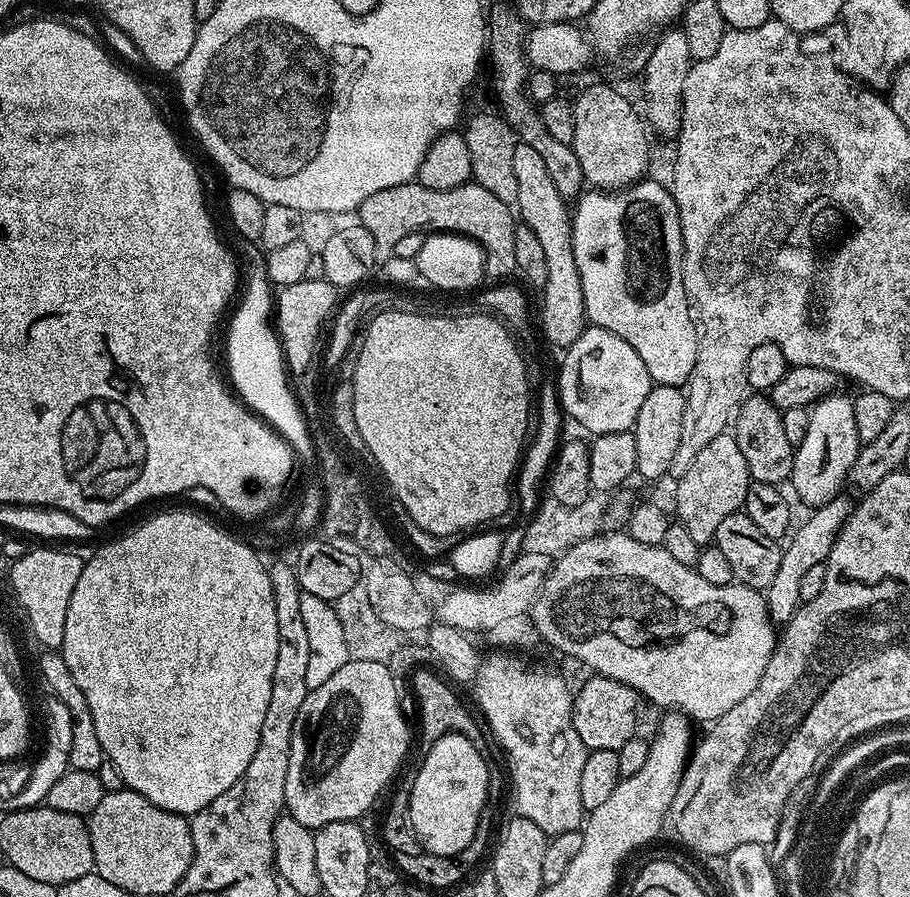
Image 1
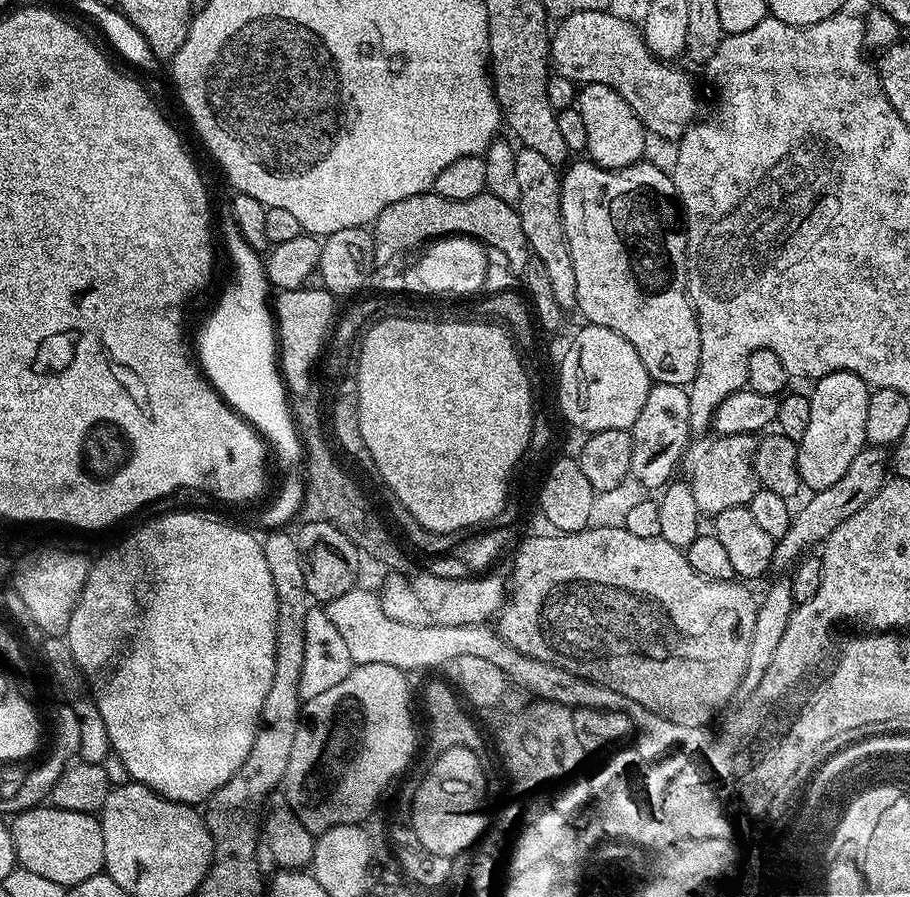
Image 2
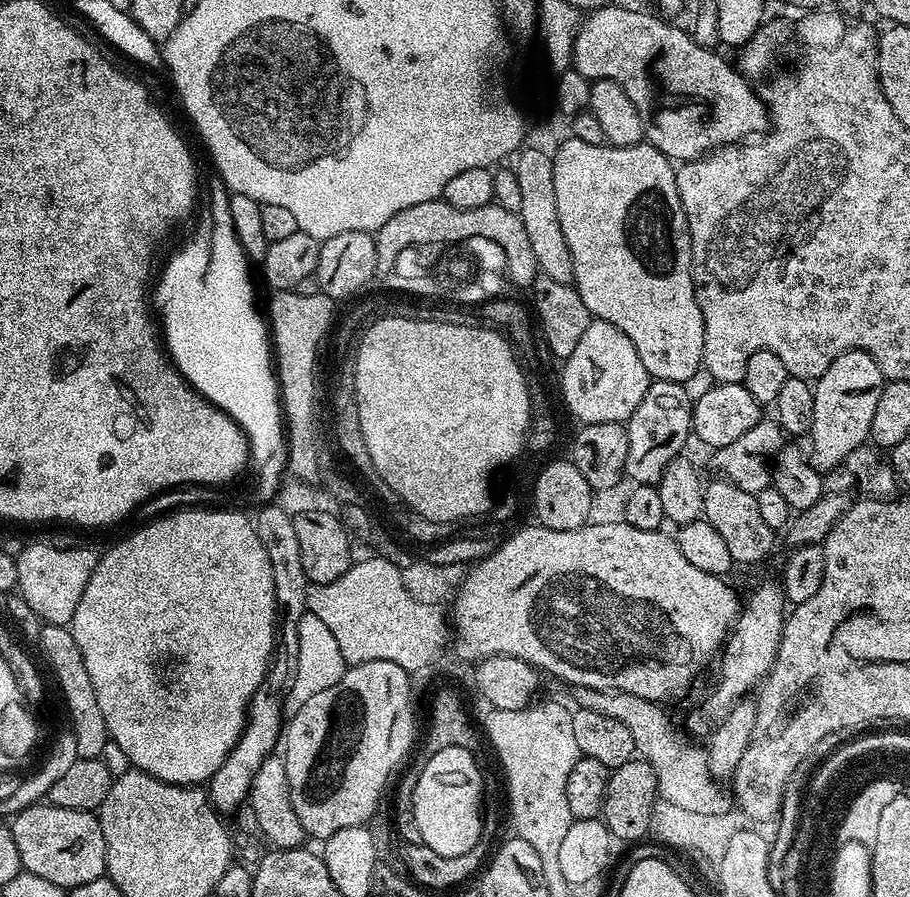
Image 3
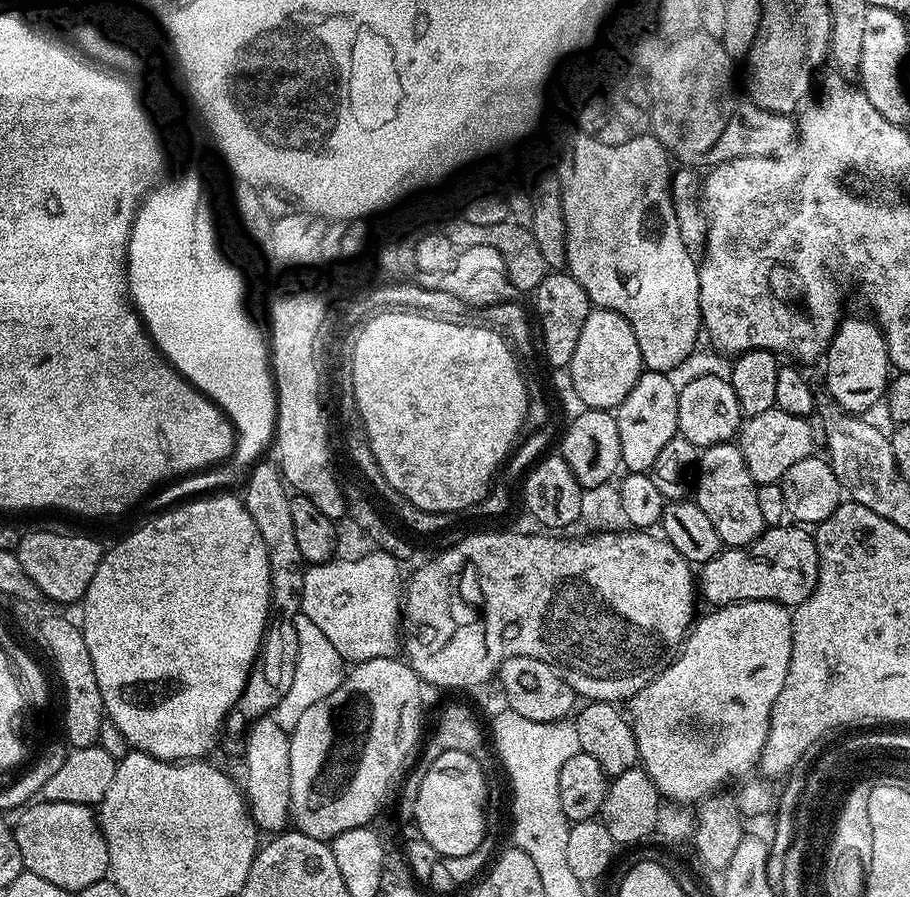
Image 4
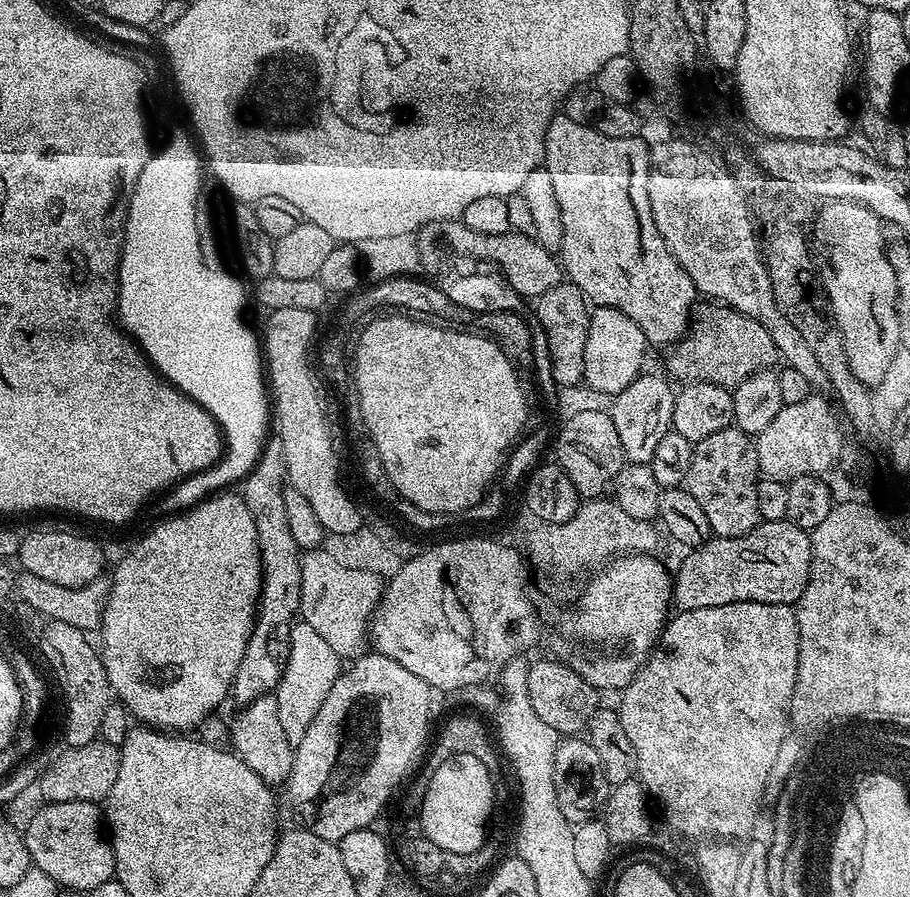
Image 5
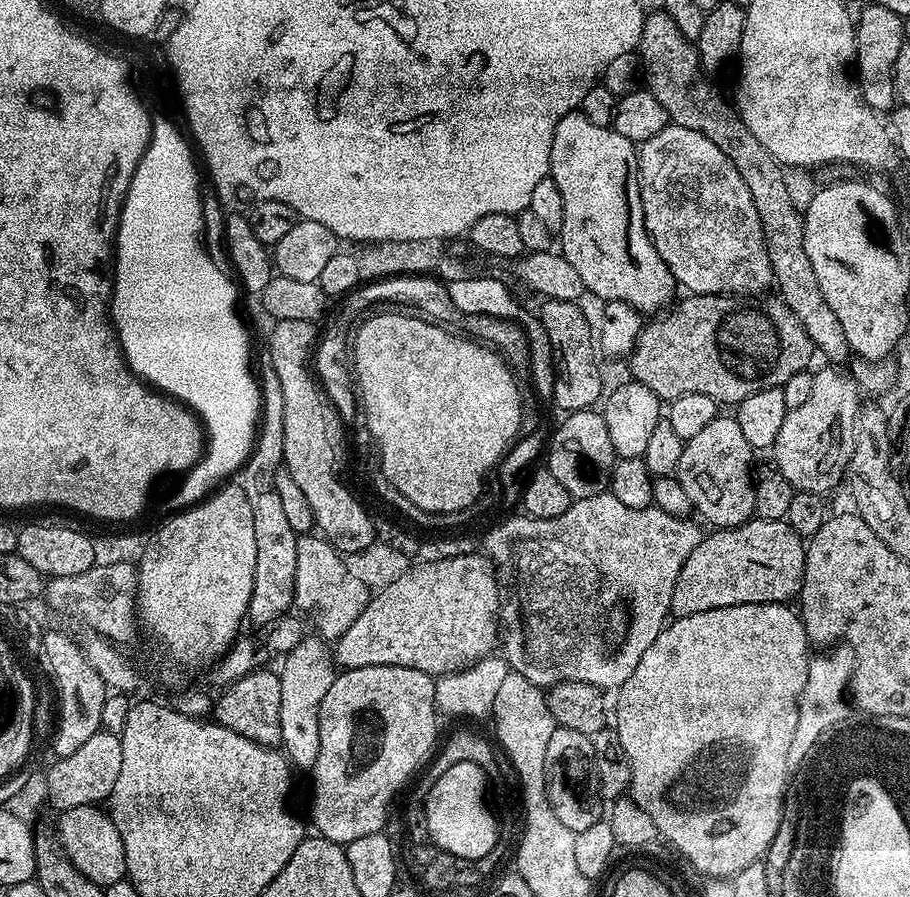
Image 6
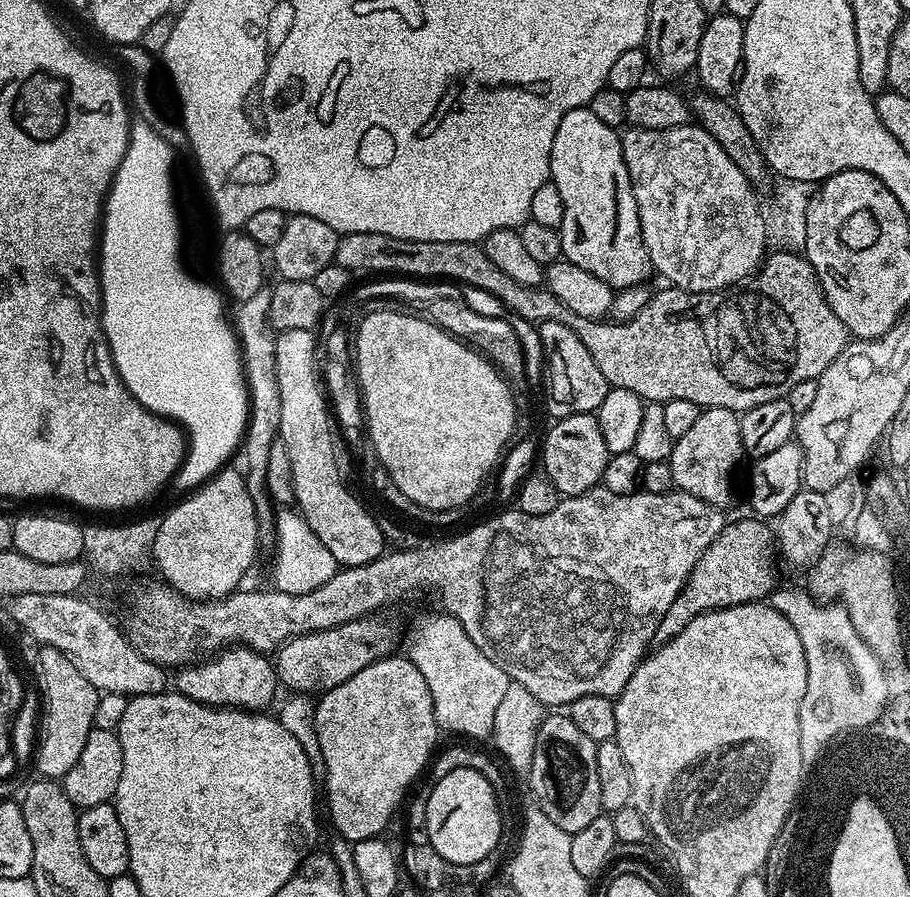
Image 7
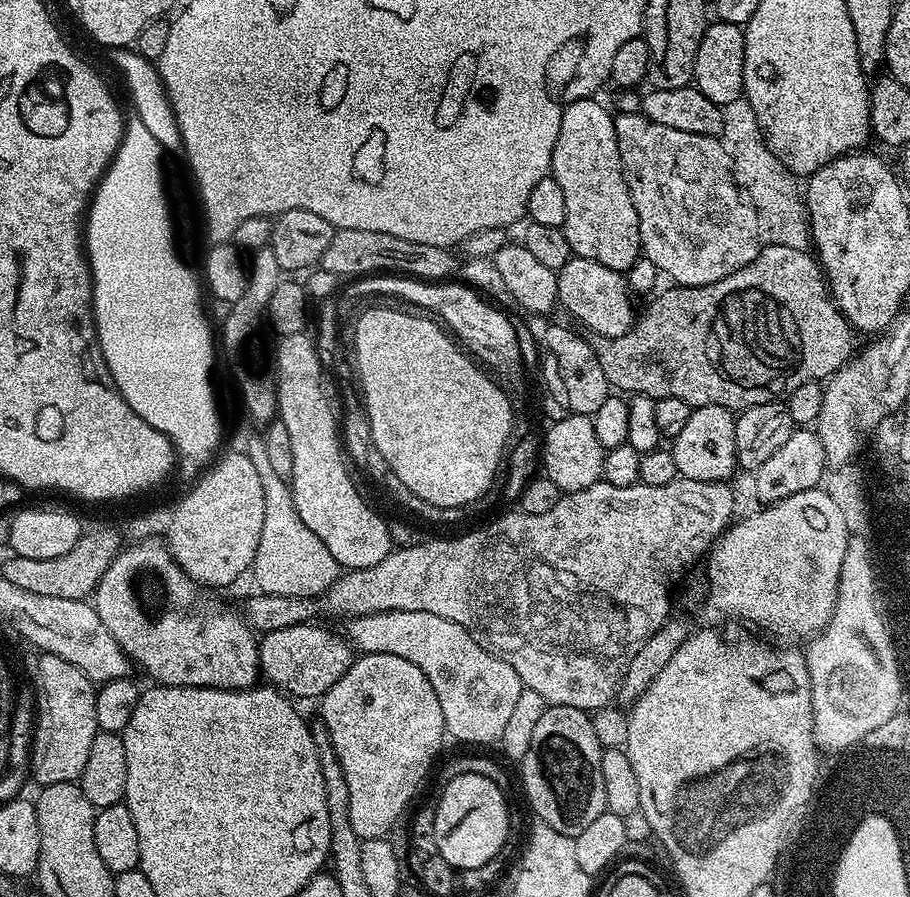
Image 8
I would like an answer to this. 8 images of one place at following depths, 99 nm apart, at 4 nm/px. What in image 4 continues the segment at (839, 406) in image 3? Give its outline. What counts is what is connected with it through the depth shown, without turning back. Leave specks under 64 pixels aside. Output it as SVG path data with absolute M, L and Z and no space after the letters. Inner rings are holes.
M845 315L832 336L832 343L828 345L827 360L828 388L826 392L837 404L844 407L844 411L853 414L868 414L879 400L881 403L885 399L890 383L888 372L893 371L892 359L888 357L884 331L875 319L863 320L860 316Z

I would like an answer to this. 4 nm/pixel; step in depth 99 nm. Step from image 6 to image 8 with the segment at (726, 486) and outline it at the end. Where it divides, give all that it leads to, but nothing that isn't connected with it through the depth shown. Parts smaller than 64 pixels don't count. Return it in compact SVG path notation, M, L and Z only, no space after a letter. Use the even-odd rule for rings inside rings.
M722 406L693 408L682 432L671 441L670 451L674 454L674 466L683 479L698 482L731 481L738 472L736 459L736 416L733 409Z

